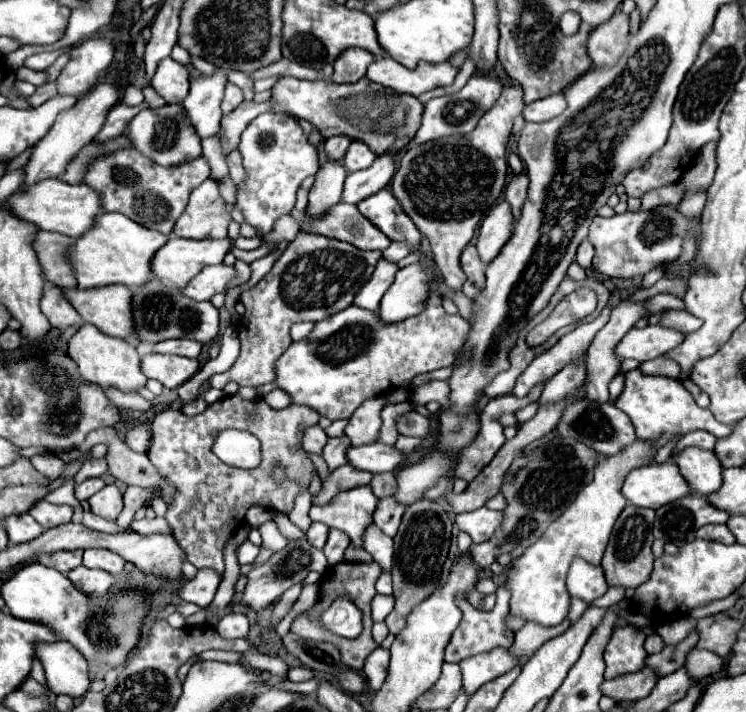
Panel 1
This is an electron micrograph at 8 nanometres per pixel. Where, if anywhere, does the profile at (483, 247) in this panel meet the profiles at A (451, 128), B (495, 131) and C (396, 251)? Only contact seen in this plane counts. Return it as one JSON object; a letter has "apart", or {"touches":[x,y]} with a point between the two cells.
{"A":"apart","B":{"touches":[490,210]},"C":"apart"}

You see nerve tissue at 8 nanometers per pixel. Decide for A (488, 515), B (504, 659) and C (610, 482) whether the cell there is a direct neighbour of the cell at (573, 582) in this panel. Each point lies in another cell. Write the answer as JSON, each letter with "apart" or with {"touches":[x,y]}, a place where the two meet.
{"A":"apart","B":"apart","C":{"touches":[569,567]}}

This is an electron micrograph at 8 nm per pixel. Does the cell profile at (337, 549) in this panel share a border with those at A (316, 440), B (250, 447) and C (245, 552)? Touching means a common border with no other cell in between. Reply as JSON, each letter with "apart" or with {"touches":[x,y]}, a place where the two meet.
{"A":"apart","B":"apart","C":"apart"}

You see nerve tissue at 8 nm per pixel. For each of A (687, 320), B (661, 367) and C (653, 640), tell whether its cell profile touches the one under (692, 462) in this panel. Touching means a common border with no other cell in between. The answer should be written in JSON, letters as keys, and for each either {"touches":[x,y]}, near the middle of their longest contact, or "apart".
{"A":"apart","B":"apart","C":"apart"}

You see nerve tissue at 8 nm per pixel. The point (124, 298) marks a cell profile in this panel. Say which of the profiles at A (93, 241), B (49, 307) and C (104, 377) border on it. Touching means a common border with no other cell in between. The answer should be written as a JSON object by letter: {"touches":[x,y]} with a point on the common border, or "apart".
{"A":{"touches":[107,286]},"B":{"touches":[73,306]},"C":{"touches":[106,333]}}

